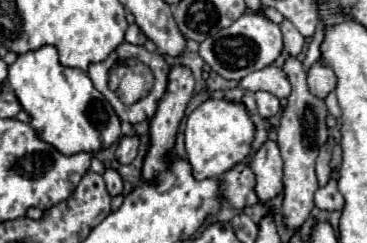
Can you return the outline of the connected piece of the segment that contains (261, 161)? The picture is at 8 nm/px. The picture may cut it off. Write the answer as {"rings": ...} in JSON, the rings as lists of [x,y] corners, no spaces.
{"rings":[[[268,140],[254,156],[254,162],[250,164],[254,176],[256,176],[256,186],[254,192],[258,196],[260,204],[268,204],[276,196],[282,194],[282,178],[284,178],[284,164],[280,150],[276,142]]]}

